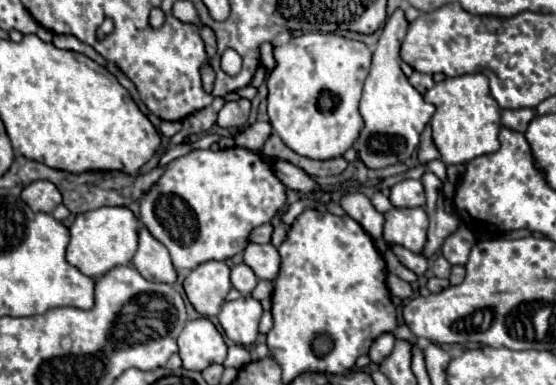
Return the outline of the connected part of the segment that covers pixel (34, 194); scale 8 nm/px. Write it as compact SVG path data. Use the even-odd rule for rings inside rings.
M38 180L28 184L22 190L22 200L36 212L54 212L54 208L62 202L62 196L58 192L58 188L52 182L46 180Z

